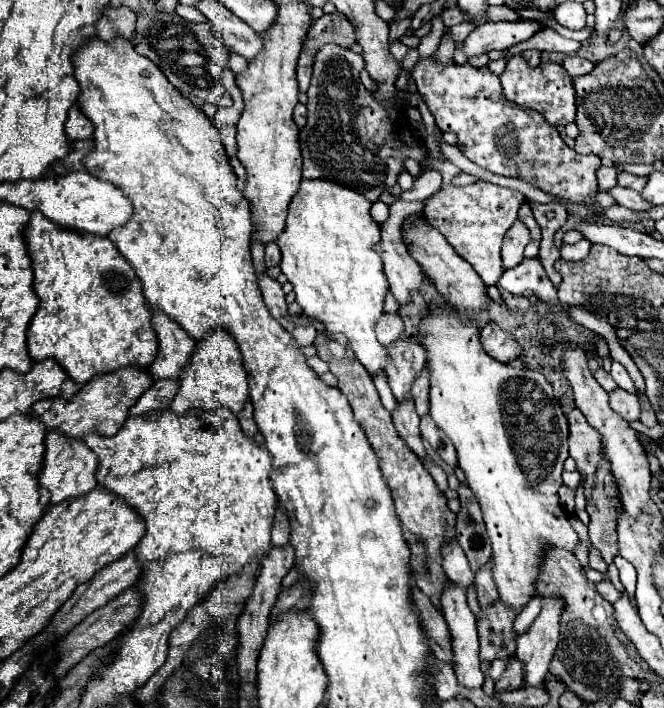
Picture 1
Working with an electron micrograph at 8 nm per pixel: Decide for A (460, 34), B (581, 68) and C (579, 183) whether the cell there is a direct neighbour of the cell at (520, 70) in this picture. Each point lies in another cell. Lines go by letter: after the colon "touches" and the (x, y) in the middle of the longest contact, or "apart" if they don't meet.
A: apart
B: touches (566, 71)
C: touches (523, 106)

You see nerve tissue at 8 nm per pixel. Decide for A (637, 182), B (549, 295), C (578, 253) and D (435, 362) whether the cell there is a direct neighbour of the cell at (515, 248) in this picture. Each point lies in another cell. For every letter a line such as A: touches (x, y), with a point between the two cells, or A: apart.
A: apart
B: touches (515, 266)
C: apart
D: apart

